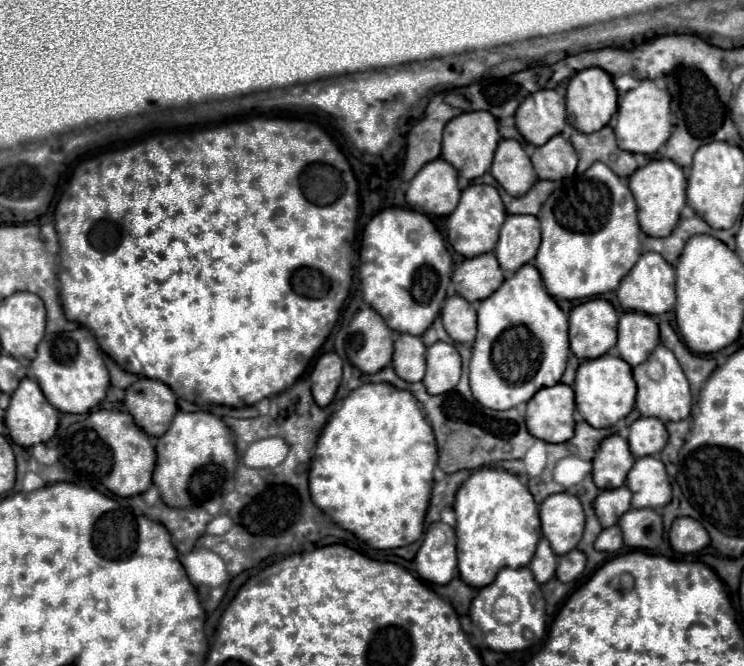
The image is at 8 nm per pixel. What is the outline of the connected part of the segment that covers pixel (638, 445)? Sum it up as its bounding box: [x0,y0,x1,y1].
[629,418,667,456]

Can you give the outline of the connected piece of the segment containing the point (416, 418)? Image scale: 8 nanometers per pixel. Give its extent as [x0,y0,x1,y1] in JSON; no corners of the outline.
[309,384,437,550]

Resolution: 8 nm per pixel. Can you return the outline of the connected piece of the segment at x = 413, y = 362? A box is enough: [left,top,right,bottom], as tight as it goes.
[393,334,425,382]

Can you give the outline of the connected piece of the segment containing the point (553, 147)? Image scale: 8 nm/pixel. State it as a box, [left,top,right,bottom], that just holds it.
[531,134,577,180]

